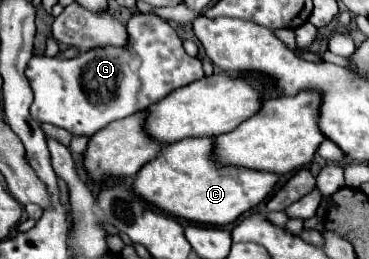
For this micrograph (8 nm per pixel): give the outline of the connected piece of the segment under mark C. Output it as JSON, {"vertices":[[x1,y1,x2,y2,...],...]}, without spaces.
{"vertices":[[183,138,173,146,169,144,155,160,139,170,133,190,159,210,189,222,205,226,227,226,235,222,273,192,279,176,241,166,219,166,213,160,213,144,215,138]]}

